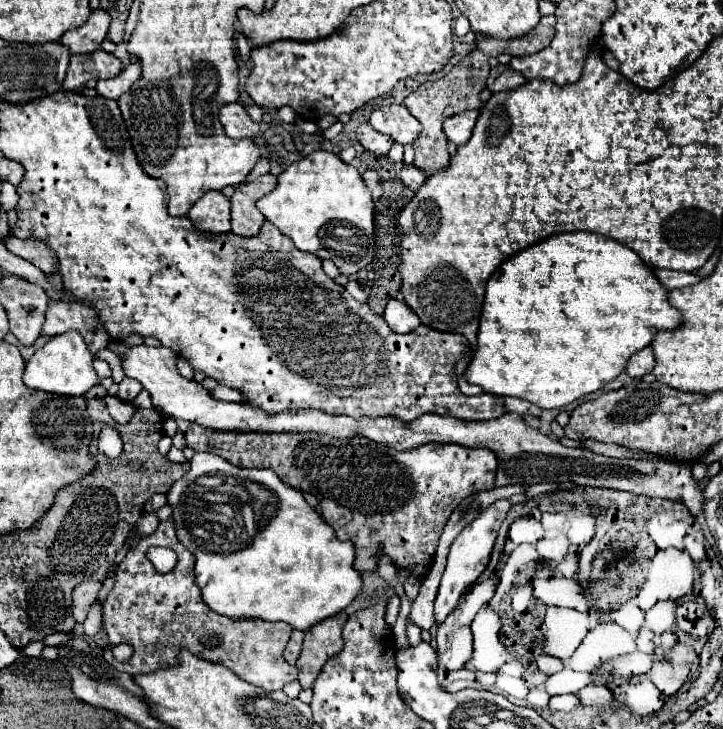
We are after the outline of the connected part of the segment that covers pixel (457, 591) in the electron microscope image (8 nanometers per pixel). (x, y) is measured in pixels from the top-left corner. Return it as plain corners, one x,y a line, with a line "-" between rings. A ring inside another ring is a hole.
507,499
495,501
471,525
467,525
455,537
455,541
451,543
451,551
449,551
449,557
447,557
447,567
443,571
439,593
437,593
437,599
435,599
435,621
437,623
443,623
445,621
445,617
457,607
461,595
465,591
469,591
475,585
477,577
485,571
485,567
489,563
489,557
491,557
491,549
493,549
495,537
497,537
497,531
499,531
499,525
503,523
509,507
511,507
511,503

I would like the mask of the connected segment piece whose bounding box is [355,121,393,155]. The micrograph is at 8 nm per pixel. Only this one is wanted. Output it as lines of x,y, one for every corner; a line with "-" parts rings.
365,121
365,123
361,123
359,127
357,127
357,141
367,149
367,151
373,151
375,155
387,155
387,151
391,149
391,145
393,145
393,141
391,141
391,137
387,137
387,135
383,135
383,133
379,133
379,131
375,131
375,129
371,129
371,123
369,121

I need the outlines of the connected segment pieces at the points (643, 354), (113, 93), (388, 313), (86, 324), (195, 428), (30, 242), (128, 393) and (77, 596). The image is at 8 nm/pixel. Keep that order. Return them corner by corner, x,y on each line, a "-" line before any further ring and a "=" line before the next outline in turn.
645,347
645,349
641,349
639,353
631,355
625,371
627,371
631,377
641,377
641,375
645,375
645,373
651,373
653,367
655,367
655,355
653,355
651,347
=
131,61
117,77
113,79
101,79
97,81
97,93
107,99
119,99
139,77
139,61
=
389,299
387,307
383,311
383,317
395,333
409,333
421,325
421,321
415,317
415,313
411,313
411,307
399,299
=
55,301
47,309
47,319
43,325
43,335
61,335
67,331
79,331
95,355
99,349
107,347
109,335
95,319
95,311
89,305
77,301
=
189,423
185,431
187,447
195,451
211,451
237,467
267,467
273,469
283,483
293,489
313,493
321,503
321,515
327,525
333,527
341,541
353,541
355,545
355,569
377,569
377,553
383,551
395,565
405,567
411,575
419,577
433,561
439,535
461,499
471,493
493,489
497,459
489,449
471,449
461,445
427,443
409,451
395,451
365,437
333,439
327,435
287,435
287,433
235,433
205,429
197,423
=
11,235
11,237
7,237
5,245
7,245
7,249
13,255
19,255
19,257
27,259
35,267
39,267
43,273
57,271
55,255
47,249
47,245
43,241
37,241
37,239
17,239
17,237
=
125,377
119,384
117,397
121,401
132,402
142,389
142,385
137,380
=
81,581
75,589
73,589
73,603
71,603
71,611
75,621
85,621
89,605
97,599
97,593
101,589
103,581

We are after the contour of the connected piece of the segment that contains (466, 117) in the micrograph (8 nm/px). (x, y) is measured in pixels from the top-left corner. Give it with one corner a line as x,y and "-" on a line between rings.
463,111
463,113
459,113
459,115
449,117
449,119
443,123
443,131
445,131
447,139
453,141
455,145
467,143
469,137
471,137
471,131
473,131
473,127
475,127
477,115
479,115
479,111

